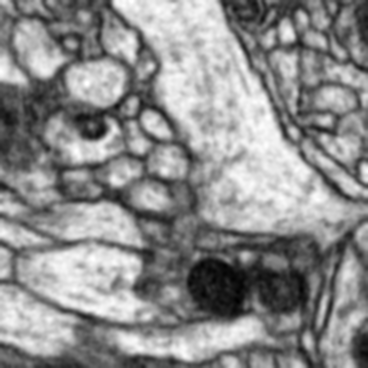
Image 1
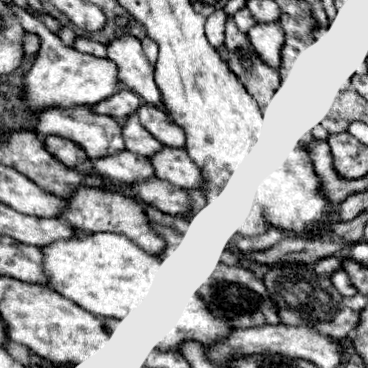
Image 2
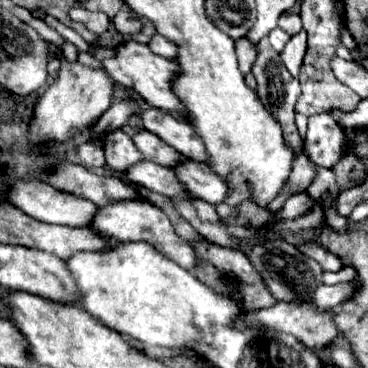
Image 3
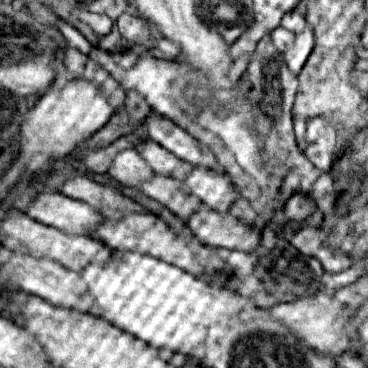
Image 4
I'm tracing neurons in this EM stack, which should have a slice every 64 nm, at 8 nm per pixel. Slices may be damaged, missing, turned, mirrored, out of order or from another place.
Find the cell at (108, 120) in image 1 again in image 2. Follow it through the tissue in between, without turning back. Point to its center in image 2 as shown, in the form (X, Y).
(101, 137)

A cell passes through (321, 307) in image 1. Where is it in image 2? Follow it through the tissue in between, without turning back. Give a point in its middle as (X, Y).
(360, 301)

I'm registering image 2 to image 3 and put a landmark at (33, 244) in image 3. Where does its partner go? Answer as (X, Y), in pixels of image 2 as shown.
(26, 241)

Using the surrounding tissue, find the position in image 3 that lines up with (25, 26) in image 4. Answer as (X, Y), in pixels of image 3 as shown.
(23, 28)

